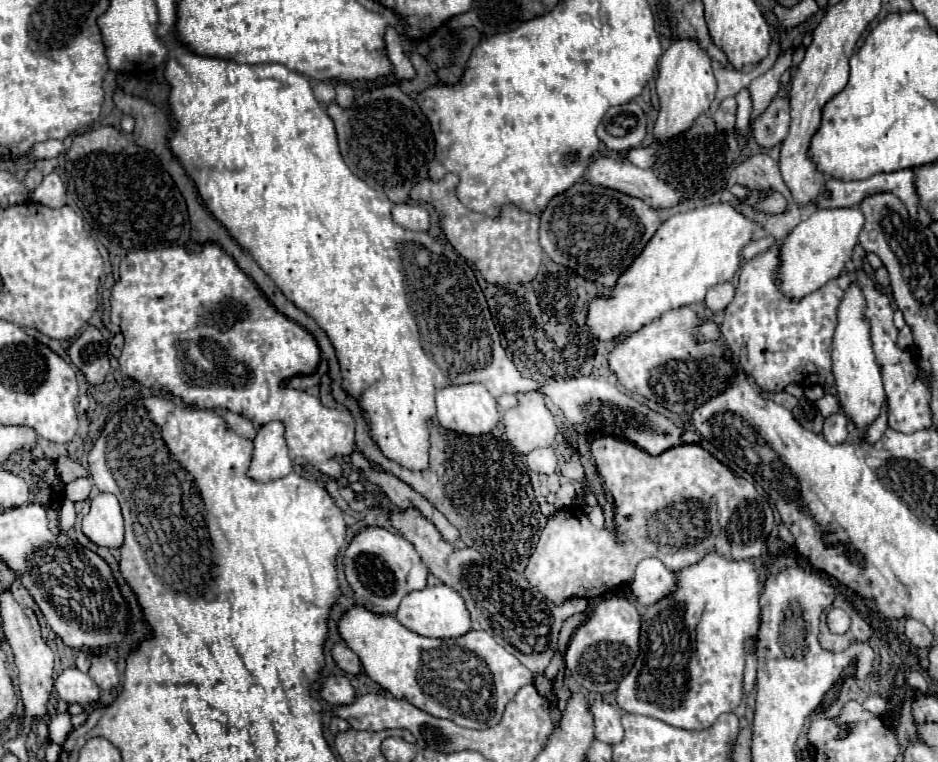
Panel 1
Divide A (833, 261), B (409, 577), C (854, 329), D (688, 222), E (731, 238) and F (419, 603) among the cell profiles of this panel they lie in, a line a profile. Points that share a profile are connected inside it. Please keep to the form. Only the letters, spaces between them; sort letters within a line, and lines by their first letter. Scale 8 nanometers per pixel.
A
B
C
D E
F

